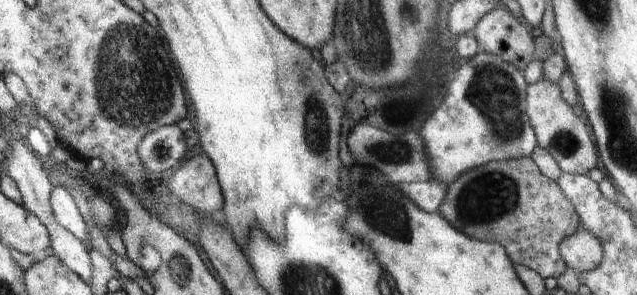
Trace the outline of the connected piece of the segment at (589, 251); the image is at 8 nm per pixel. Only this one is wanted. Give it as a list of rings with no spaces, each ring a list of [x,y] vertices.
[[[583,227],[561,241],[560,252],[568,267],[578,272],[594,270],[603,257],[599,238]]]

